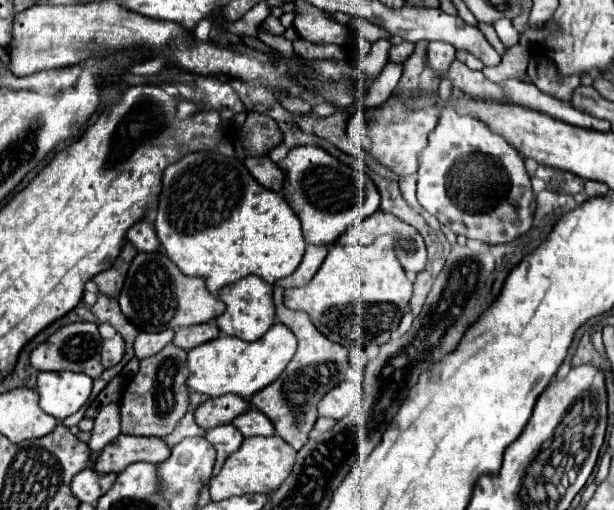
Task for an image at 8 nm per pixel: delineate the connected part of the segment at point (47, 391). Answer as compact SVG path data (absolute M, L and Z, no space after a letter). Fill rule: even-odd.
M38 372L40 408L58 422L80 410L92 392L92 378L78 372Z

